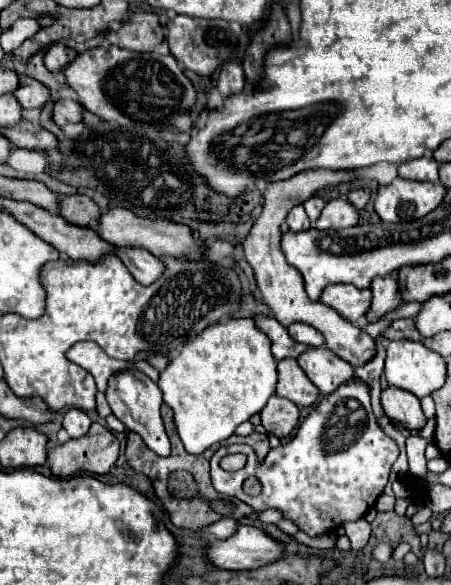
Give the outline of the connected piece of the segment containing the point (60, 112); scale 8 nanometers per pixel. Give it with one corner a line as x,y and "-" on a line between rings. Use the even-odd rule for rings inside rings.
60,99
54,107
54,121
64,127
68,123
82,123
82,117
84,117
84,107
74,101
74,99

